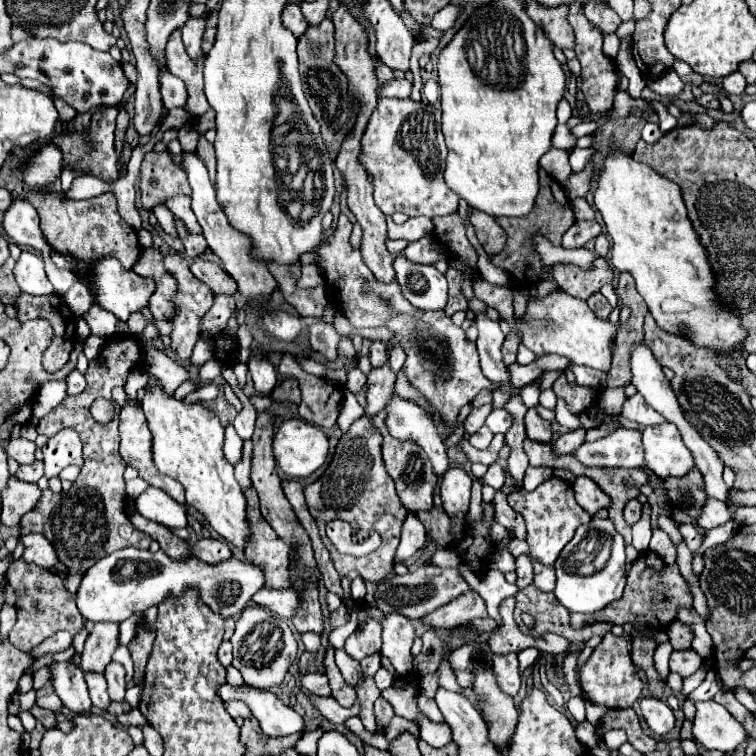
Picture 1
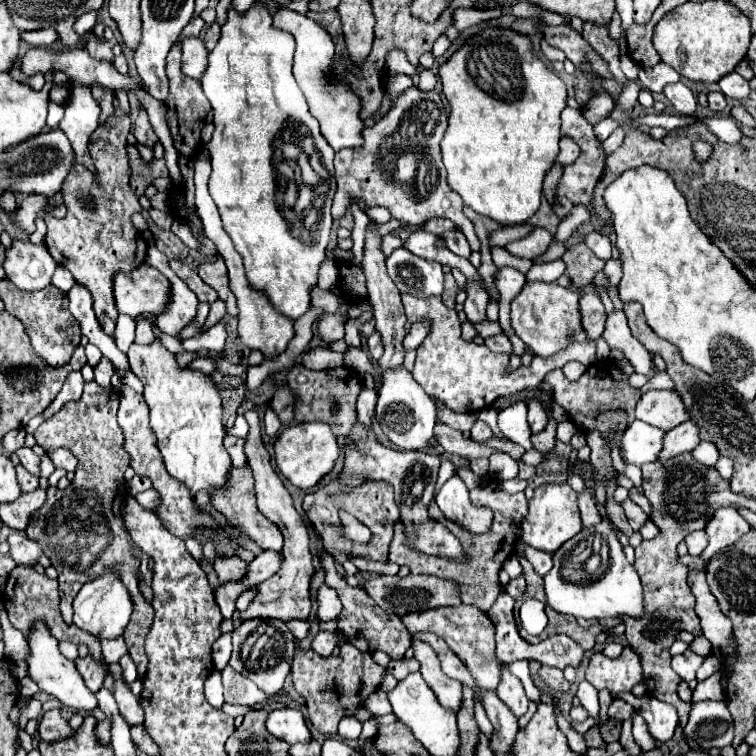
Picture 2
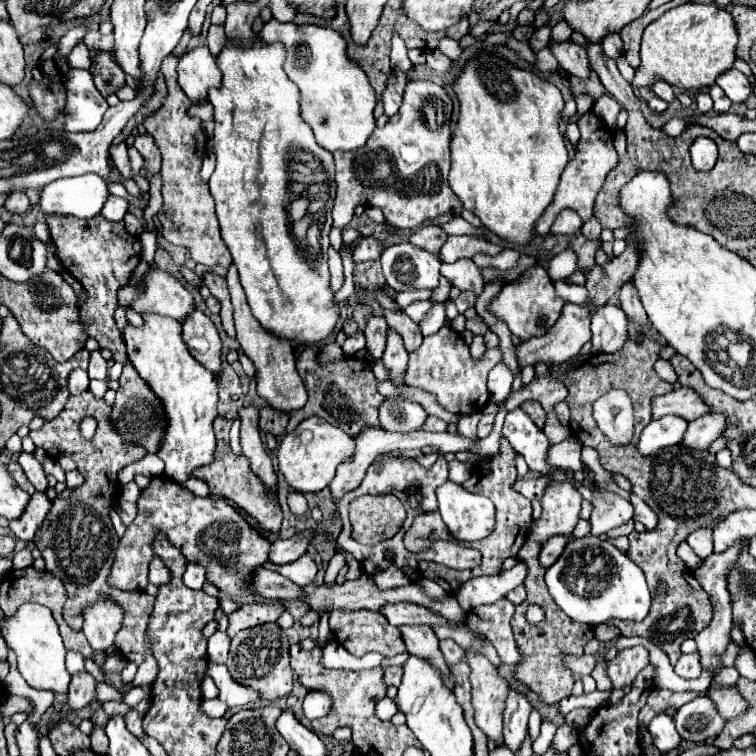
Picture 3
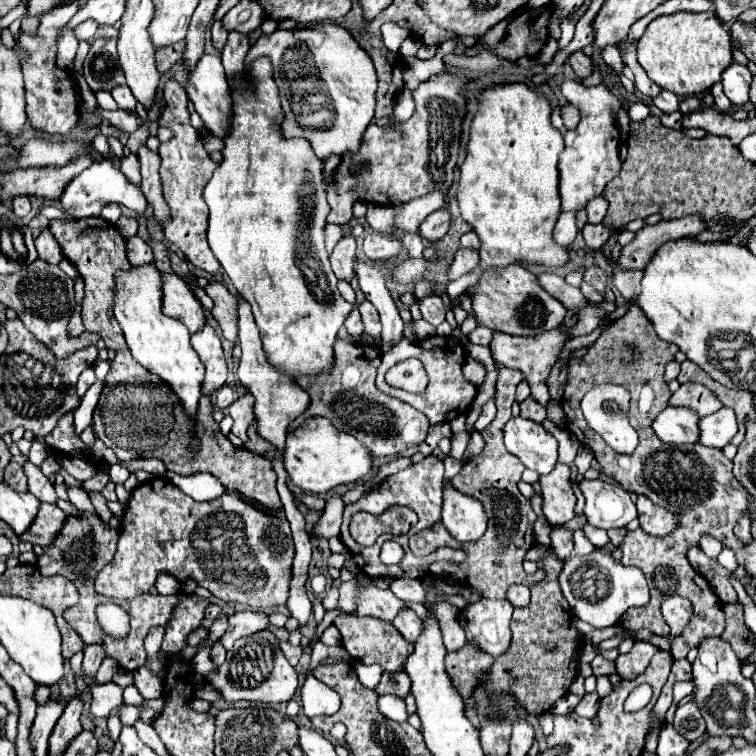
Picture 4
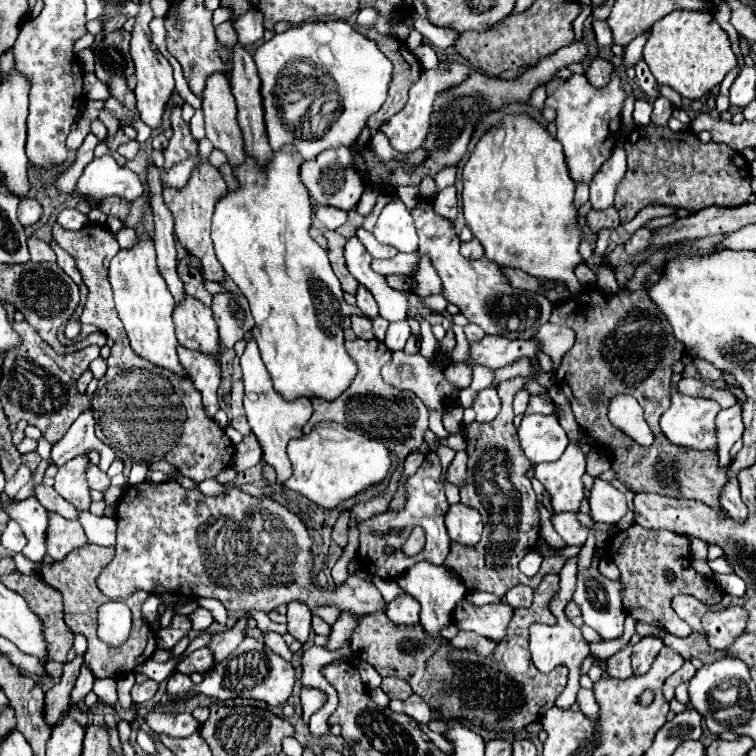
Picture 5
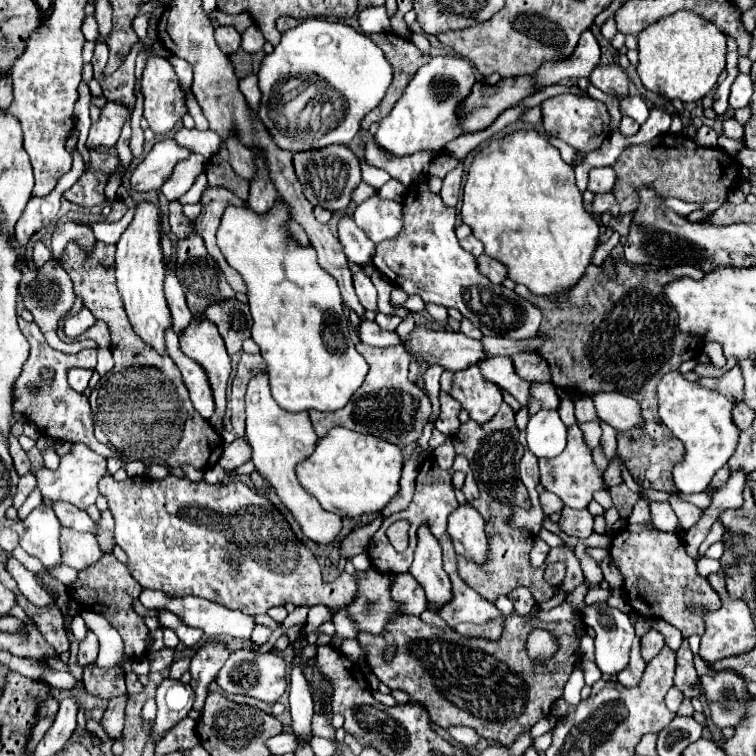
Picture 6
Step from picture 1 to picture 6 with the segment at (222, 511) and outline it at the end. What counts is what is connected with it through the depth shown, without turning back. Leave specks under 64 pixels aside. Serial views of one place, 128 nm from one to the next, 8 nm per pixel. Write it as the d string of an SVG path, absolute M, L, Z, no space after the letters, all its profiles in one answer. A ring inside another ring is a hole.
M140 202L130 226L124 230L122 238L116 244L116 280L124 298L124 308L132 328L144 342L152 344L160 354L166 354L164 348L164 328L170 328L172 318L168 316L168 304L164 298L164 276L166 276L166 258L160 248L160 224L162 212L156 204Z

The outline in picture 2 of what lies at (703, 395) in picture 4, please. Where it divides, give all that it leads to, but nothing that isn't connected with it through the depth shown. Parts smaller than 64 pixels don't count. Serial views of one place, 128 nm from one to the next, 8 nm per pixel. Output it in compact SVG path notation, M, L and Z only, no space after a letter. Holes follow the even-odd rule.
M650 390L636 406L636 418L652 426L672 430L690 418L682 398L674 390Z

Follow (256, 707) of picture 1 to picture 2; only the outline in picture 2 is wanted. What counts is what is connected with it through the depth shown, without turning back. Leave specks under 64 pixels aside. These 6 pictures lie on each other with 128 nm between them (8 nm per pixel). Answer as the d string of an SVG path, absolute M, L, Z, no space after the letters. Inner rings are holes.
M214 670L208 680L206 680L206 688L204 688L204 696L208 700L208 704L212 704L214 708L222 706L222 682L220 682L220 672ZM294 708L272 710L266 720L266 728L288 744L308 744L312 740L302 712Z

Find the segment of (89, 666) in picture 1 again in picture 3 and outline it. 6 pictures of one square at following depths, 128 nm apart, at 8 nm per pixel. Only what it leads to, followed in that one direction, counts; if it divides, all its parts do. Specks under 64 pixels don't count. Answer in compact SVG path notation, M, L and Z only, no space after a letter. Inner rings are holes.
M82 672L72 678L68 694L66 694L66 702L68 702L70 710L80 710L80 708L88 706L88 702L94 696L96 696L96 680L92 678L90 672Z

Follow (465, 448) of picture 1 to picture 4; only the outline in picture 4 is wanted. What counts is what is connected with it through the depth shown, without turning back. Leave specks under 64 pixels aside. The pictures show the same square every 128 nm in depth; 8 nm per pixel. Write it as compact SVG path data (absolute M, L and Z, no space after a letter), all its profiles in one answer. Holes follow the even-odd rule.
M338 340L334 348L336 364L330 376L314 376L314 378L300 378L298 386L310 394L308 410L296 418L288 430L296 430L306 418L324 416L336 428L356 436L362 444L368 444L376 456L398 456L402 450L418 446L430 428L428 418L412 408L410 404L392 398L380 392L374 386L376 368L382 362L382 352L374 344L354 344L352 340Z

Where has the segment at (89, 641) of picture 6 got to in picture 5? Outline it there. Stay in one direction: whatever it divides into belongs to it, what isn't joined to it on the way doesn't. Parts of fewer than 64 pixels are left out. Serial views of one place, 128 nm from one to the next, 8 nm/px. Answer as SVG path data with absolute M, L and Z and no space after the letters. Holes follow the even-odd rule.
M76 656L72 662L66 662L62 680L46 692L46 716L48 716L48 722L52 726L56 724L60 714L64 712L64 708L68 708L68 696L76 684L78 674L80 674L82 660L84 660L84 656Z

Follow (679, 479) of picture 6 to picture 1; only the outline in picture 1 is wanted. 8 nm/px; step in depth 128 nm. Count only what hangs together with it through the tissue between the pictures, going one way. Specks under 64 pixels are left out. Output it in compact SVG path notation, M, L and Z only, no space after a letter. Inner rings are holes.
M618 428L596 442L584 442L574 456L586 466L644 468L644 448L640 428Z

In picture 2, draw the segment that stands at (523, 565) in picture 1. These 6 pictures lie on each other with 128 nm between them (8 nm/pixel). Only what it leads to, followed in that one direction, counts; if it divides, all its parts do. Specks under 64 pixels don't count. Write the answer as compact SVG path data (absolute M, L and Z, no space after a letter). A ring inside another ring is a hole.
M520 576L520 578L514 578L514 580L510 580L508 584L506 584L506 594L510 594L512 598L520 598L522 594L524 594L524 590L526 590L526 580Z

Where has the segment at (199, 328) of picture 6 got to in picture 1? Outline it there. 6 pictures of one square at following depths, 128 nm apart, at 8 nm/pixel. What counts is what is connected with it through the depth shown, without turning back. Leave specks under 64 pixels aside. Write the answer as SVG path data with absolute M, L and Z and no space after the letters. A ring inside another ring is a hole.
M116 258L98 260L98 262L92 266L92 272L90 272L90 276L88 276L88 282L90 282L90 290L92 290L94 298L100 302L100 306L102 306L104 310L112 312L112 314L114 314L118 320L122 320L122 322L126 322L132 312L138 312L138 310L146 308L152 292L156 290L154 280L142 278L142 276L136 274L134 270L122 268L122 264L120 264Z

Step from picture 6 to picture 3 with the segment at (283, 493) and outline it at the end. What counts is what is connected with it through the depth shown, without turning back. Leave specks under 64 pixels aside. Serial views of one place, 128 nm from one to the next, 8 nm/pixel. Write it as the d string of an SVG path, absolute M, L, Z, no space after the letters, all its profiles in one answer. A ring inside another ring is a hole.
M228 268L228 288L230 288L230 294L232 294L232 306L234 306L234 326L236 326L236 340L240 342L244 354L252 360L254 368L256 368L256 392L260 398L264 398L268 402L270 408L278 410L278 412L284 412L284 414L290 414L294 410L300 410L306 400L308 400L308 394L304 390L304 384L296 372L296 356L294 356L294 348L290 344L284 344L284 340L276 340L276 336L268 336L268 332L264 332L258 324L256 324L256 318L252 316L250 308L248 308L248 302L246 302L246 296L244 296L244 290L238 282L238 276L236 276L236 268Z

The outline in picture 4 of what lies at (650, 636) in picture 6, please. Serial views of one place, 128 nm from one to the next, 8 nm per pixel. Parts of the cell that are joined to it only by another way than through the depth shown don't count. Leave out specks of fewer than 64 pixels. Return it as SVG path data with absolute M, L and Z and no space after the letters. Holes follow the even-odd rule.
M634 642L632 652L618 656L618 660L616 660L618 674L626 680L634 680L636 676L640 676L646 670L646 666L650 664L650 660L656 652L658 652L658 648L650 642Z

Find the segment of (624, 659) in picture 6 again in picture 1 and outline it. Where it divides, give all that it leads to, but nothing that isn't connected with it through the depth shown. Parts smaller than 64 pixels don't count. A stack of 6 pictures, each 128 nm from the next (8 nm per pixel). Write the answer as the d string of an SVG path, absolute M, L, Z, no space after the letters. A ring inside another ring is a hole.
M592 518L588 524L582 524L568 546L560 552L556 564L556 586L552 594L568 612L594 614L608 604L622 598L626 586L626 554L624 538L614 528L612 520Z

